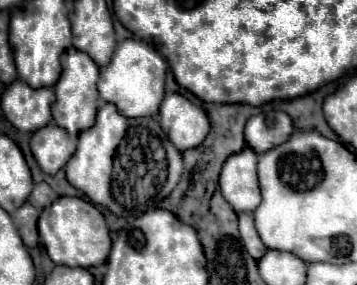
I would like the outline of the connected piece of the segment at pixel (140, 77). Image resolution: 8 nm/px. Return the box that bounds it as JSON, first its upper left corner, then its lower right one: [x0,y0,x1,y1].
[98,39,168,117]

